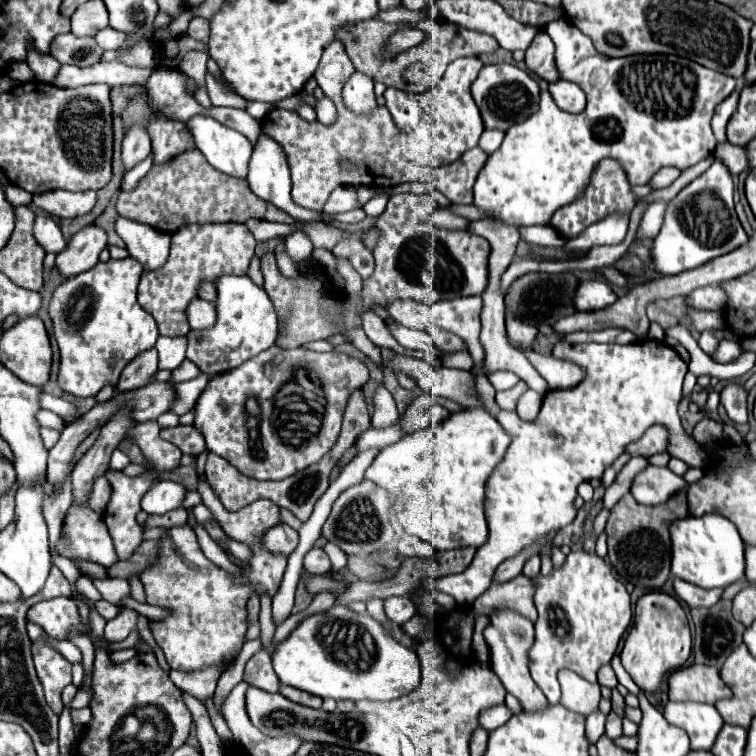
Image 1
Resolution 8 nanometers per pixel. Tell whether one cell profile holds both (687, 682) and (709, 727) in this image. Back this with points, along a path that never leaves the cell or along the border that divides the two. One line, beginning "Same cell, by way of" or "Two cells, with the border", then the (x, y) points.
Two cells, with the border (669, 700), (672, 700), (673, 702), (693, 701), (696, 703), (715, 705)

